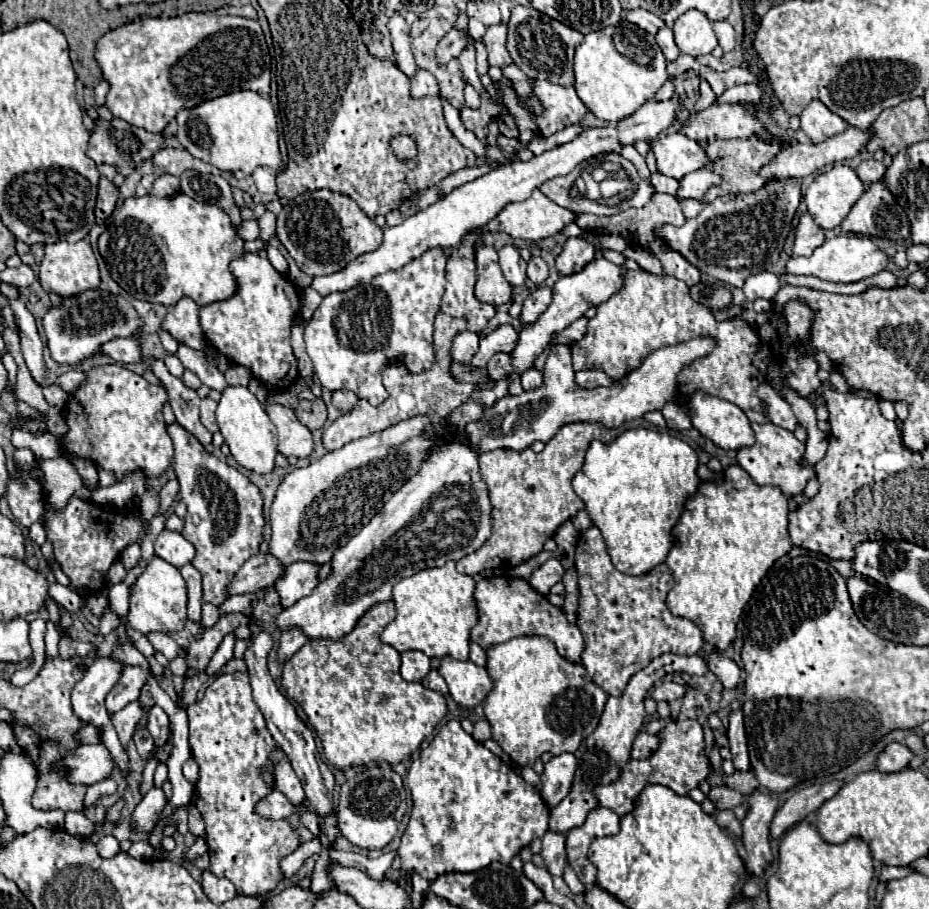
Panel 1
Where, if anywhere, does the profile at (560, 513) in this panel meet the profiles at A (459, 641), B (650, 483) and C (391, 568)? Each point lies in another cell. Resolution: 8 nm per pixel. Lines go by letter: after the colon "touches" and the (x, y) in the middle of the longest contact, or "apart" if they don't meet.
A: touches (463, 573)
B: touches (582, 465)
C: touches (490, 511)

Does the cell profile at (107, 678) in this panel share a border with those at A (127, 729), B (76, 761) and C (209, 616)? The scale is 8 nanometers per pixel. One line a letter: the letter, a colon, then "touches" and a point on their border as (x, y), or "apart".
A: touches (117, 733)
B: touches (108, 750)
C: apart

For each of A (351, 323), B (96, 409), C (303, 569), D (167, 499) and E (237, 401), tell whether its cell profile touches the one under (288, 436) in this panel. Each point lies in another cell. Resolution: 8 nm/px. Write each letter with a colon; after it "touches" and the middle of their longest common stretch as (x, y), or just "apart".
A: apart
B: apart
C: apart
D: apart
E: touches (274, 426)

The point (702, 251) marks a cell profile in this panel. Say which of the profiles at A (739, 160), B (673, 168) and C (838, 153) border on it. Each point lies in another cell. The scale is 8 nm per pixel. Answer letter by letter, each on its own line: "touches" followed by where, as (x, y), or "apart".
A: touches (735, 193)
B: apart
C: touches (785, 178)

